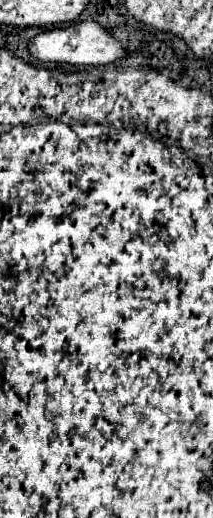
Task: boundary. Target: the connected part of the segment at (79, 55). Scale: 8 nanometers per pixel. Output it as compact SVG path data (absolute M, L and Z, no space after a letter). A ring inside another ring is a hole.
M86 20L86 22L76 22L70 24L66 28L52 28L52 30L44 30L38 36L34 36L28 44L28 54L40 62L66 62L66 64L110 64L116 62L124 56L124 48L120 42L116 42L100 24L96 24L94 20Z

